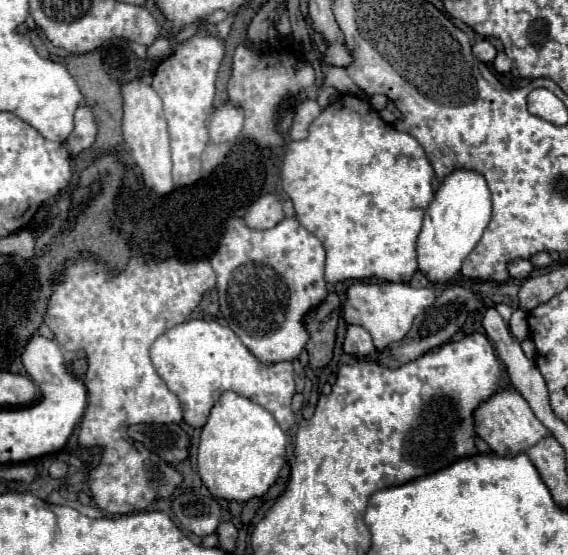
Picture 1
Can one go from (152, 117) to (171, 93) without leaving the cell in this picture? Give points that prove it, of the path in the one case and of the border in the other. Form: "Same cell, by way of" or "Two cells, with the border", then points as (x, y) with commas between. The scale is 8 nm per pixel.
Two cells, with the border (151, 85), (152, 89), (156, 90), (156, 93), (158, 93), (163, 101), (163, 112), (169, 133), (173, 181)

